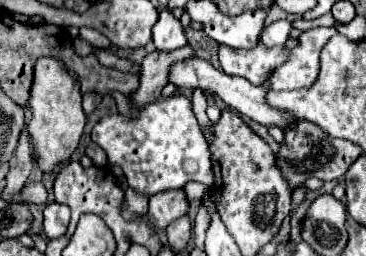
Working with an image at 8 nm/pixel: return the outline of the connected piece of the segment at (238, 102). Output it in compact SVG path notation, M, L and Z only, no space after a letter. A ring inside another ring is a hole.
M194 56L194 58L188 58L188 60L182 60L182 62L176 62L172 68L170 68L170 84L174 84L178 90L182 88L202 88L204 92L212 92L216 94L218 98L222 98L232 110L252 118L254 122L262 124L262 126L278 126L282 130L288 130L290 126L294 126L298 122L298 118L286 110L278 110L278 108L272 108L268 102L266 102L266 94L270 90L270 76L266 78L266 82L262 82L260 86L254 86L250 84L248 80L242 80L238 76L226 76L224 72L216 70L210 62Z

